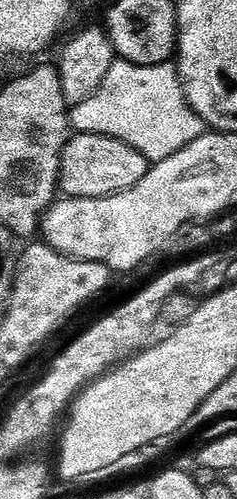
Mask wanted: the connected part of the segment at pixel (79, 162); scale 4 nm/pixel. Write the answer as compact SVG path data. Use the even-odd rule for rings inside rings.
M76 132L69 137L64 151L60 153L58 190L69 198L105 198L134 188L134 184L146 176L149 168L148 158L122 140L101 134Z

